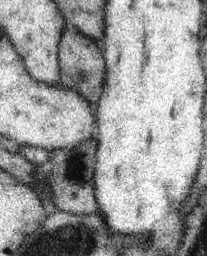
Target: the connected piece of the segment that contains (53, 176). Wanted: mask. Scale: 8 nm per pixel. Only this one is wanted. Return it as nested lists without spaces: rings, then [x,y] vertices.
[[[92,138],[74,149],[58,149],[54,152],[48,150],[48,156],[50,156],[49,185],[52,203],[58,210],[72,215],[90,215],[97,211],[97,203],[92,193],[96,154],[97,146]]]

